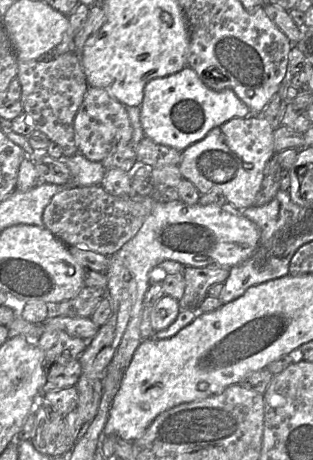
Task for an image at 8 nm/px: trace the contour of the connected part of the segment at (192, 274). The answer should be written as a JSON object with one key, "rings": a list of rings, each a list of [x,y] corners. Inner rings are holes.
{"rings":[[[215,265],[203,268],[184,267],[182,274],[185,280],[185,291],[179,300],[181,310],[198,312],[198,307],[207,296],[208,289],[214,284],[224,283],[229,273],[229,268]]]}

